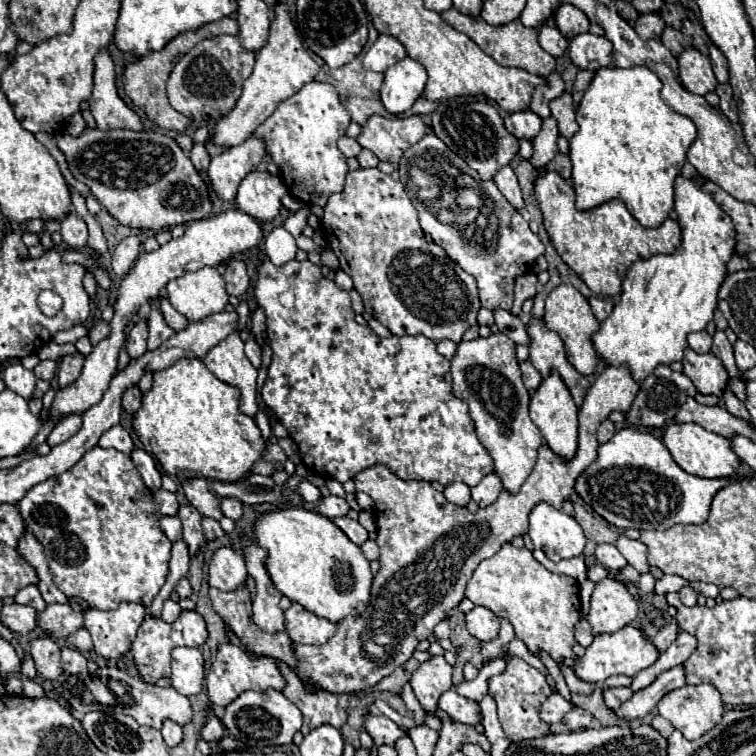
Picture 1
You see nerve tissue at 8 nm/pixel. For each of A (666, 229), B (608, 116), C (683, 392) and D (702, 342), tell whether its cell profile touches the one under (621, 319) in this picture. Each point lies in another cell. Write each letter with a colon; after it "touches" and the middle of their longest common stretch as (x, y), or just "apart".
A: touches (652, 255)
B: touches (674, 192)
C: touches (654, 369)
D: touches (692, 333)

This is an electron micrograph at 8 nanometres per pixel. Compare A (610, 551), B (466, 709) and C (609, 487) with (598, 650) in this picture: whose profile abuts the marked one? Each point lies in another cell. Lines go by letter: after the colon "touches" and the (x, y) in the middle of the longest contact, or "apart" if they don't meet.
A: apart
B: apart
C: apart

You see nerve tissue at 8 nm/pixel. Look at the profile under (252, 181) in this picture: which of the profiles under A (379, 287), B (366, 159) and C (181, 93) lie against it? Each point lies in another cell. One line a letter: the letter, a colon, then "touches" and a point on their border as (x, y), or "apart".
A: apart
B: apart
C: apart

